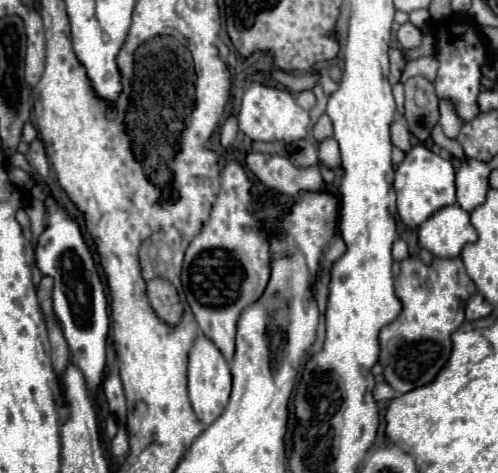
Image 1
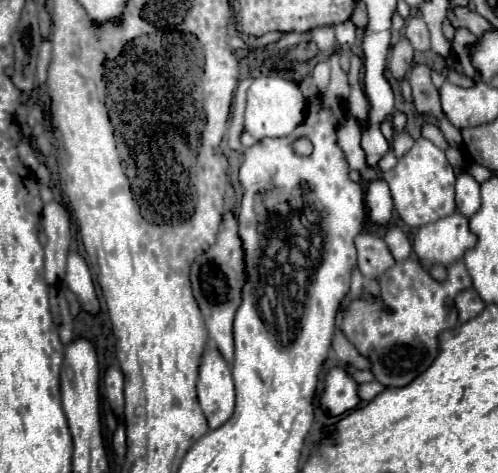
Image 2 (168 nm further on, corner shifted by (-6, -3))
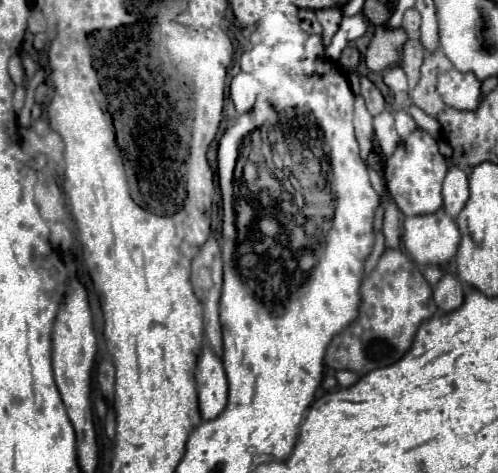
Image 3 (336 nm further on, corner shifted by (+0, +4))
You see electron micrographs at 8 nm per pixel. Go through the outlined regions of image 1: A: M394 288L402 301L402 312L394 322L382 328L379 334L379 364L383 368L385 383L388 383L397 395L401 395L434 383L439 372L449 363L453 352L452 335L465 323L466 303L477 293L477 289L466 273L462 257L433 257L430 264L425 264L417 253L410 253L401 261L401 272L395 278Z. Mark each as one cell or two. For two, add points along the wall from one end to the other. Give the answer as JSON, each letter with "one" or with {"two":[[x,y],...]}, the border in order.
{"A":"one"}

